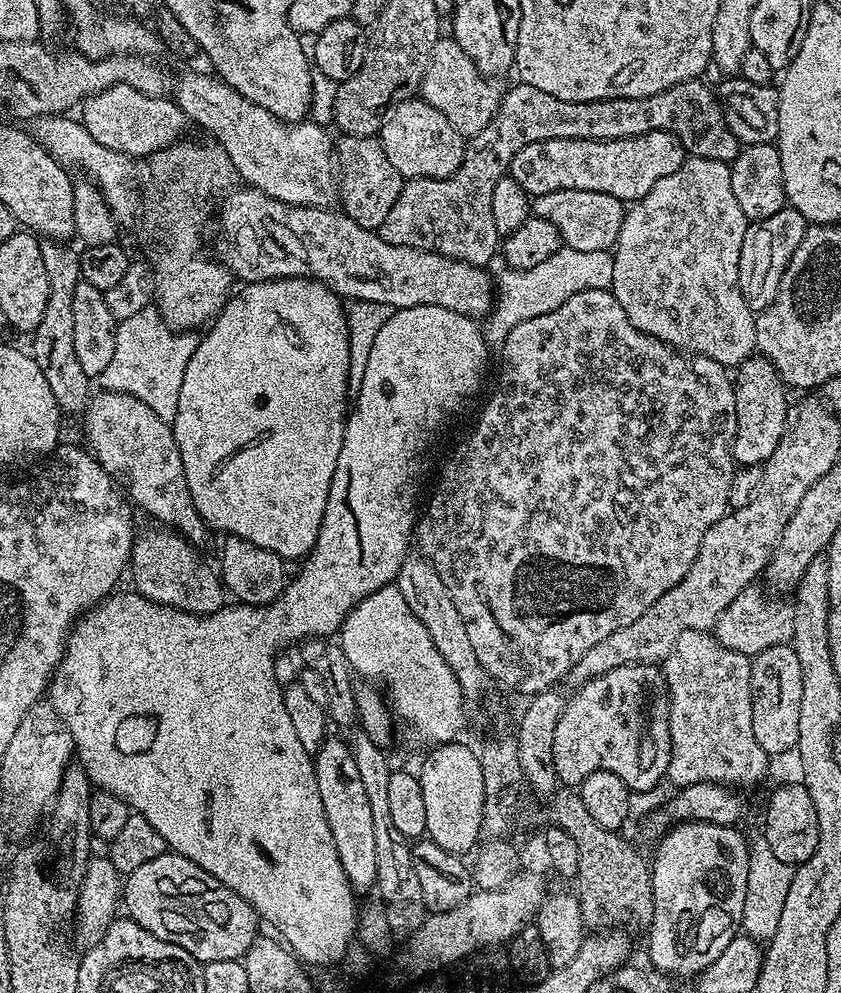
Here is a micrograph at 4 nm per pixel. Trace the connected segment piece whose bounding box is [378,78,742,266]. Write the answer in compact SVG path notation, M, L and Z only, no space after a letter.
M700 78L678 82L678 86L646 98L594 102L566 102L554 98L554 94L534 90L534 86L513 83L513 88L503 93L500 109L490 118L486 130L467 141L462 166L441 180L405 180L398 202L394 202L386 222L382 222L379 234L390 246L410 246L467 264L488 266L495 256L497 259L502 244L501 234L494 226L494 186L509 175L514 154L518 154L522 146L530 146L530 142L621 140L638 134L669 132L682 142L688 156L731 162L742 145L730 126L726 126L717 89L704 82Z

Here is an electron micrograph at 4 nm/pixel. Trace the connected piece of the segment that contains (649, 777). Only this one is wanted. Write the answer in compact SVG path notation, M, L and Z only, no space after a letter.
M631 664L630 666L618 666L618 670L610 670L598 678L589 680L586 684L581 684L575 689L576 693L567 699L562 710L562 718L558 718L558 727L554 733L554 770L557 781L564 786L579 786L583 780L590 778L594 770L610 770L610 774L618 774L622 782L633 793L648 792L651 788L656 788L667 777L670 766L670 754L672 753L672 743L670 742L670 706L668 705L668 683L664 677L664 670L660 664Z

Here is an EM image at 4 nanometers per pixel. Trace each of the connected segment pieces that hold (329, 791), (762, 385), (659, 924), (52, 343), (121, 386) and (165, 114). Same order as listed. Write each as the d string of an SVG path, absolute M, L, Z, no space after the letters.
M325 739L323 746L314 753L318 790L322 794L322 810L326 810L326 822L338 850L338 862L346 870L346 878L357 893L363 894L376 882L378 866L374 855L374 817L370 811L370 797L365 793L365 784L358 774L351 745L344 739Z
M753 354L743 360L734 372L736 385L736 433L732 443L732 458L737 465L759 464L763 466L774 454L786 426L786 414L790 403L784 379L764 356Z
M691 819L669 827L659 839L661 842L656 848L656 857L650 860L654 914L646 935L651 967L665 977L698 977L738 934L738 926L742 925L742 906L746 902L750 847L740 830L736 826Z
M47 238L40 240L42 262L50 278L50 298L46 298L46 311L42 313L42 322L38 322L35 332L31 333L30 355L38 362L42 374L46 374L46 383L49 384L61 413L65 417L79 417L87 408L90 399L90 378L82 371L74 350L74 286L81 282L80 252L68 247L72 246Z
M154 306L143 308L117 323L113 359L98 378L99 383L107 391L128 393L146 402L163 421L171 423L177 416L186 365L197 349L198 340L199 335L193 331L169 327Z
M115 84L101 92L95 92L84 101L79 112L79 119L95 141L133 158L150 158L153 153L168 148L185 135L184 127L189 127L190 124L183 110L176 105L175 99L167 95L144 94L142 90L125 84Z

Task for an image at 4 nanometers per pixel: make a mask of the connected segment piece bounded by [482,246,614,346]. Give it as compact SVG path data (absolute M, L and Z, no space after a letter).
M570 247L559 248L546 262L534 266L534 270L518 270L500 266L494 272L494 284L498 291L494 296L492 311L483 325L484 340L490 346L503 345L506 334L518 326L526 318L538 318L538 314L550 314L550 310L558 310L566 298L578 294L582 290L611 289L614 278L614 262L612 252L598 250L574 250Z

